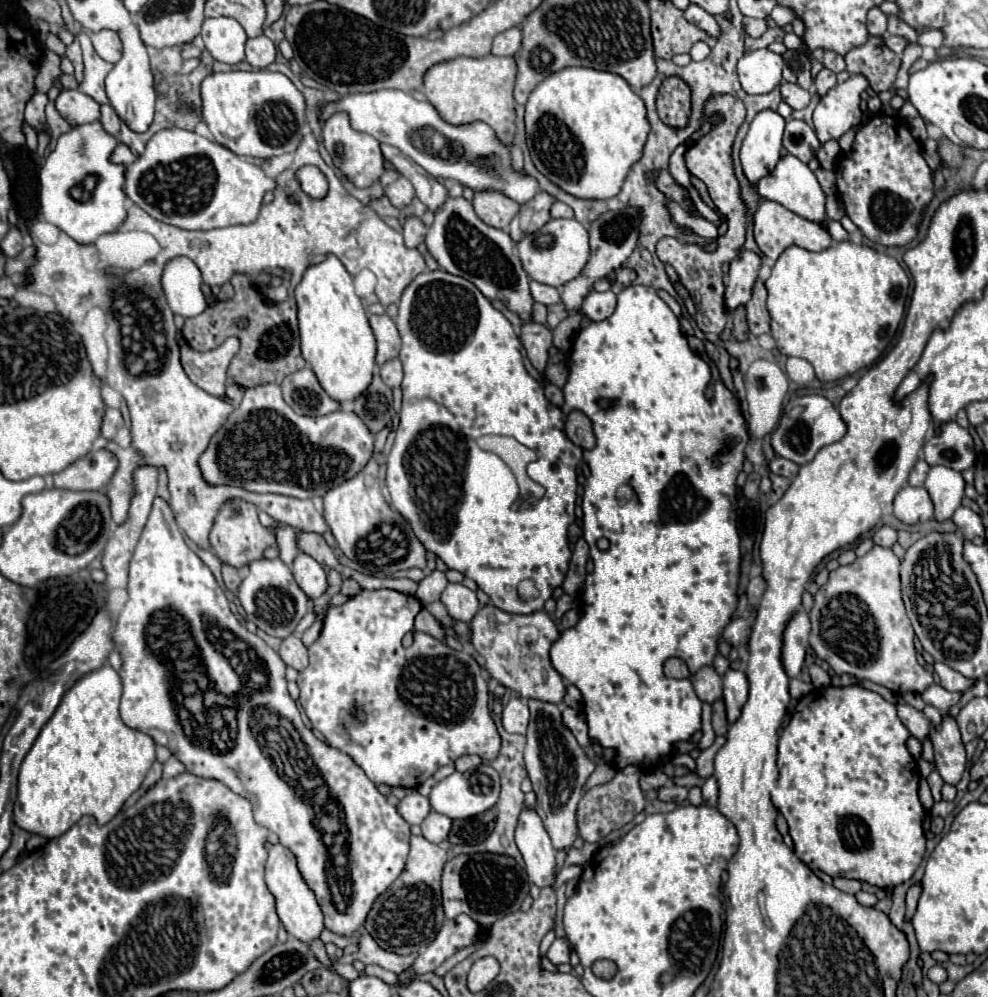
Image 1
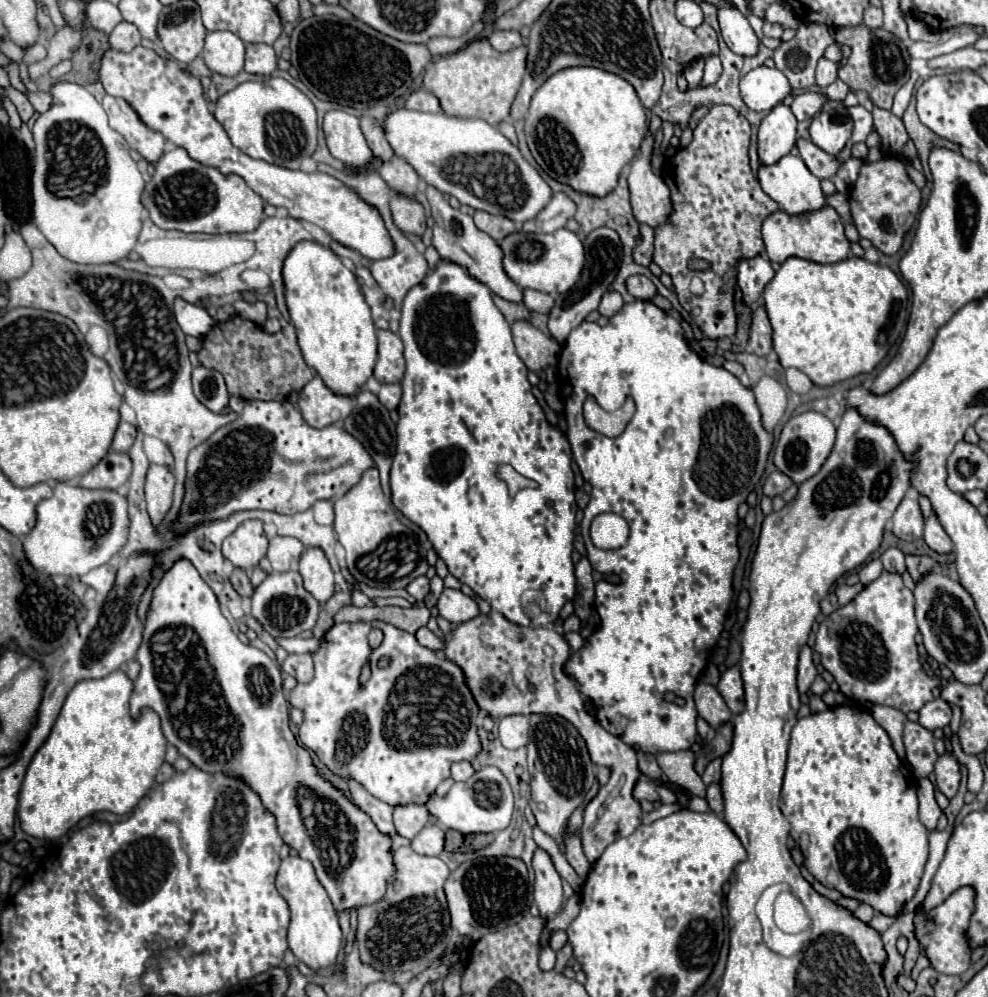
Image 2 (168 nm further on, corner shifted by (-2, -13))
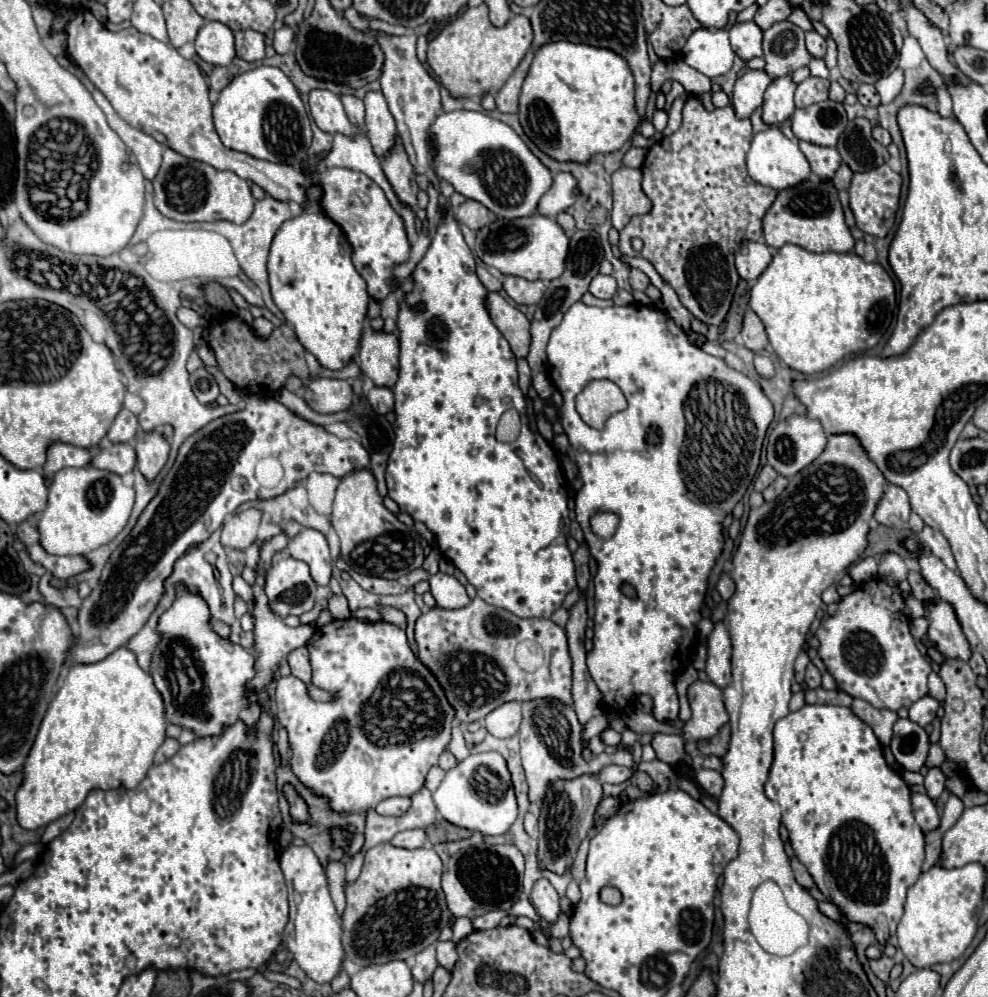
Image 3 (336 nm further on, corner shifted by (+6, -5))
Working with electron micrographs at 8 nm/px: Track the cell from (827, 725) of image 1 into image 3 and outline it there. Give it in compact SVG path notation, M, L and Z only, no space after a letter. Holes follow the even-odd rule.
M805 704L801 710L789 712L785 718L781 718L775 724L773 736L775 736L775 758L773 758L773 766L771 766L771 772L769 772L769 780L765 784L765 794L781 806L781 812L783 812L781 822L789 830L789 840L791 840L791 846L795 850L795 856L809 870L809 874L813 876L819 890L831 902L835 902L851 922L861 922L861 924L867 924L869 928L873 928L873 932L879 940L879 946L885 946L887 938L895 932L897 922L903 916L903 904L905 904L907 888L911 888L911 884L915 884L915 880L921 876L921 862L925 858L923 830L919 828L919 824L913 818L911 790L909 790L907 782L895 770L891 770L887 766L885 756L881 752L881 744L879 744L875 732L863 720L859 720L853 714L853 710L847 708L847 706L827 706L827 704L825 706L817 706L817 704L811 706L811 704Z

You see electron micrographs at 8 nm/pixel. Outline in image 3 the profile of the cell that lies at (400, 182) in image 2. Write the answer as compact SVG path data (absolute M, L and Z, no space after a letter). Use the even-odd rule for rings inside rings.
M369 92L365 96L365 130L371 140L375 156L383 158L391 148L395 146L397 140L397 130L395 130L395 120L387 108L387 102L381 92Z

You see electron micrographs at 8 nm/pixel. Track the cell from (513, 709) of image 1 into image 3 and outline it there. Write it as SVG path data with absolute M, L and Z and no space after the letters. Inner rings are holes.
M507 702L495 708L485 720L485 728L495 738L511 738L519 732L521 724L521 702Z

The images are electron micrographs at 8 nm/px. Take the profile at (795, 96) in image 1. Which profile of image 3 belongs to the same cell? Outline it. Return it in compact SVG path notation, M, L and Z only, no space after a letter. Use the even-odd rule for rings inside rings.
M807 78L805 82L801 82L795 90L795 106L797 108L807 108L815 102L827 100L827 90L829 90L829 80L821 80L821 78Z

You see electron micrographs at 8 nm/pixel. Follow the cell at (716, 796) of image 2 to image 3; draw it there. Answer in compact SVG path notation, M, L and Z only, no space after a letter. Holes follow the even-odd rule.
M699 768L699 770L695 770L695 780L703 788L703 792L713 796L713 798L717 798L721 794L721 790L723 790L723 778L715 770Z

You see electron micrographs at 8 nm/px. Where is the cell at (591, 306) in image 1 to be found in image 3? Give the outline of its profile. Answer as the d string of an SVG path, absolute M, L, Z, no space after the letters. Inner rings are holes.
M599 274L599 276L593 278L589 292L591 292L595 298L609 300L609 298L615 296L615 292L617 292L617 284L615 284L613 276L603 276L603 274Z

